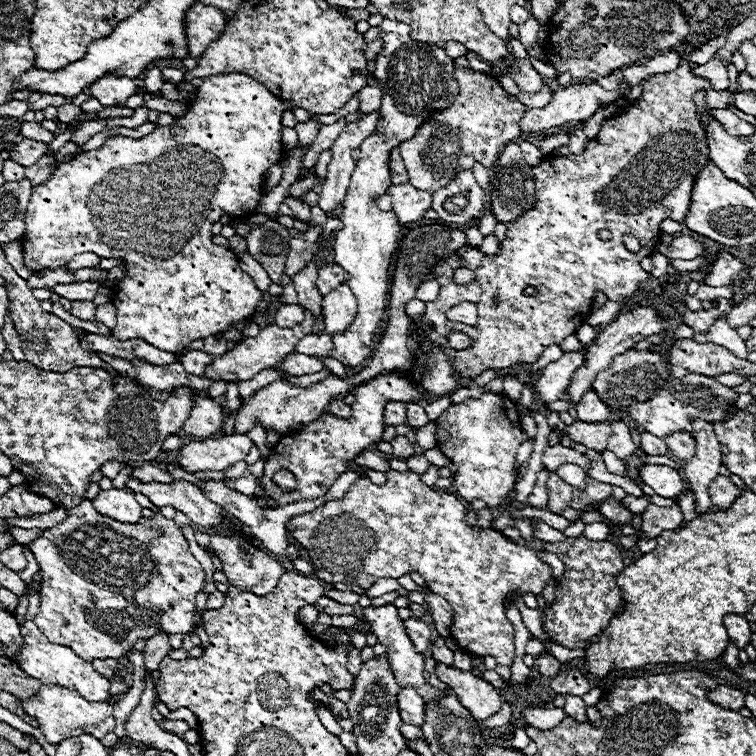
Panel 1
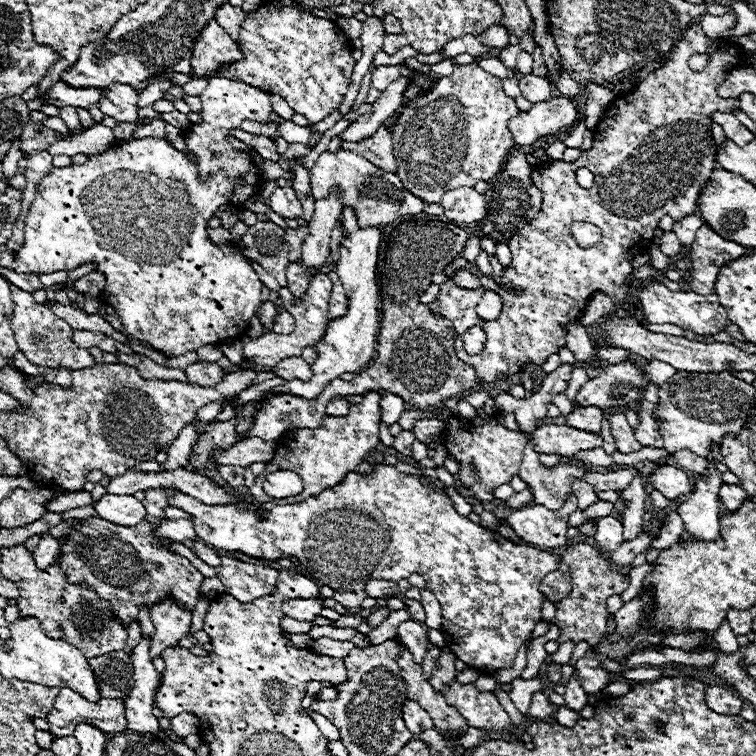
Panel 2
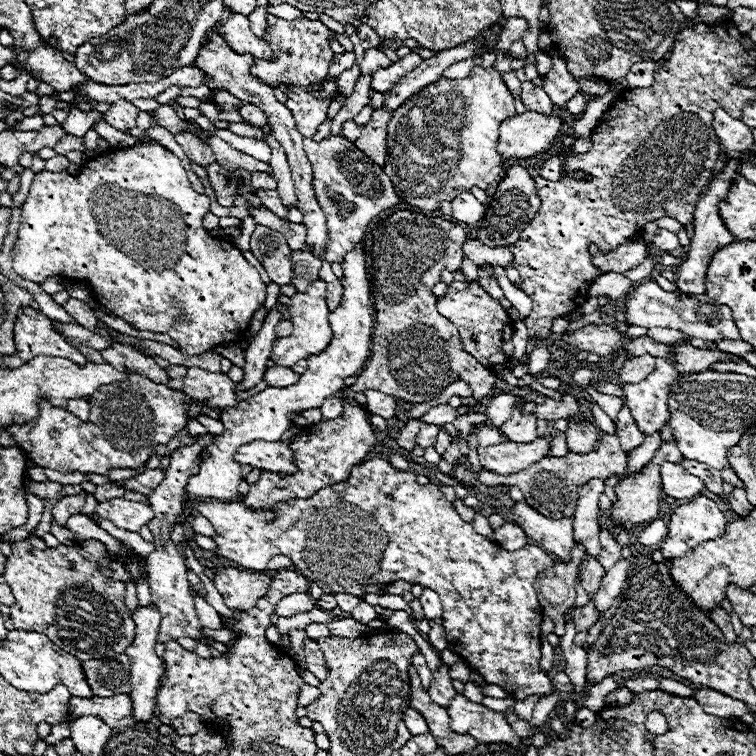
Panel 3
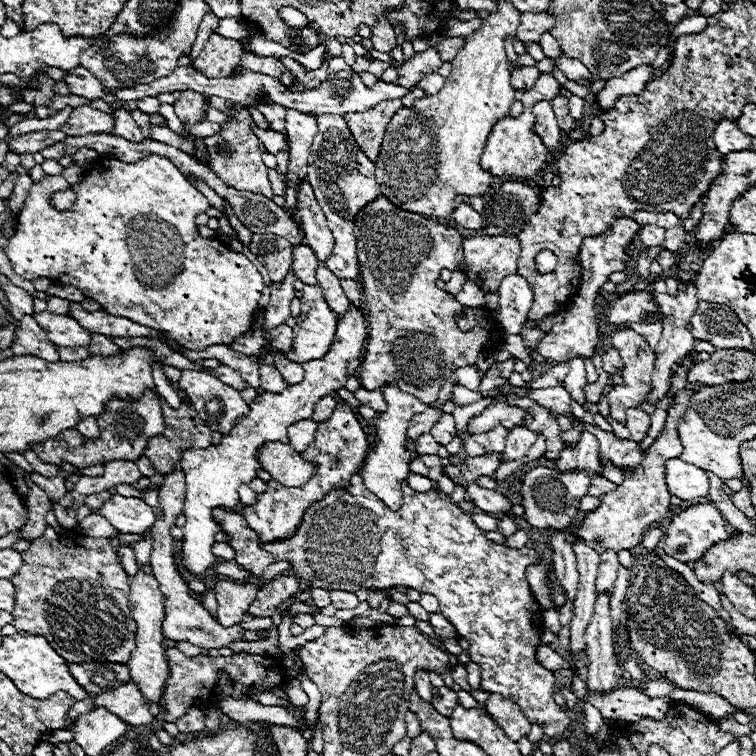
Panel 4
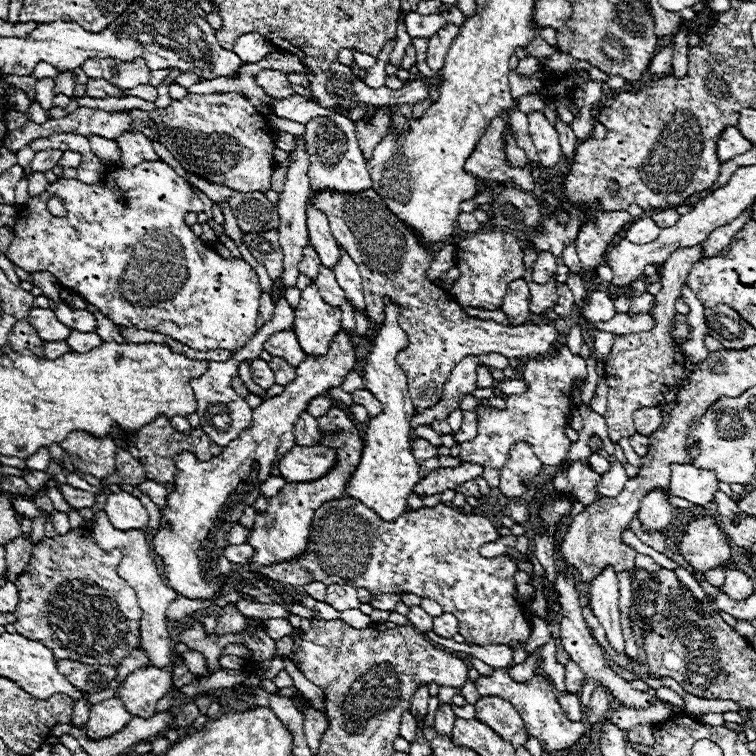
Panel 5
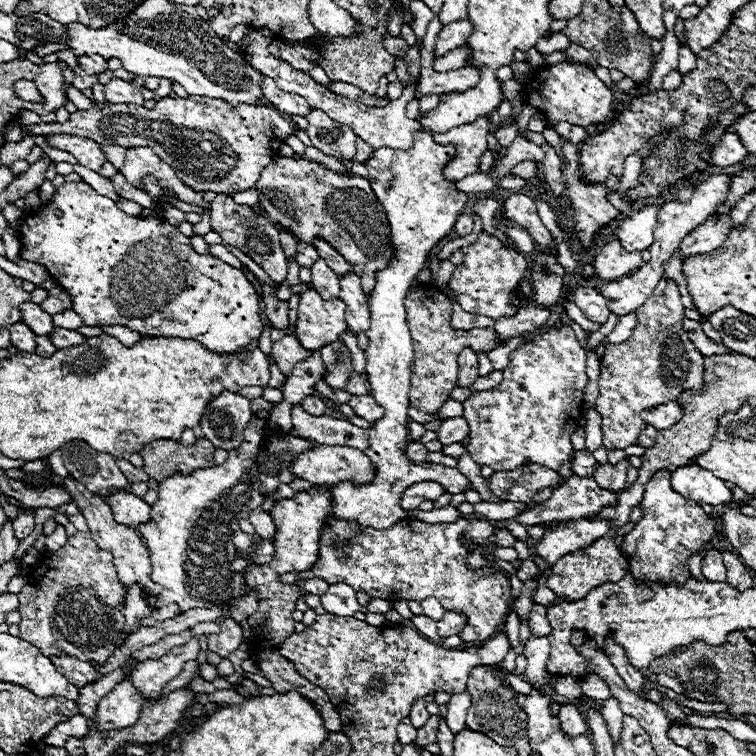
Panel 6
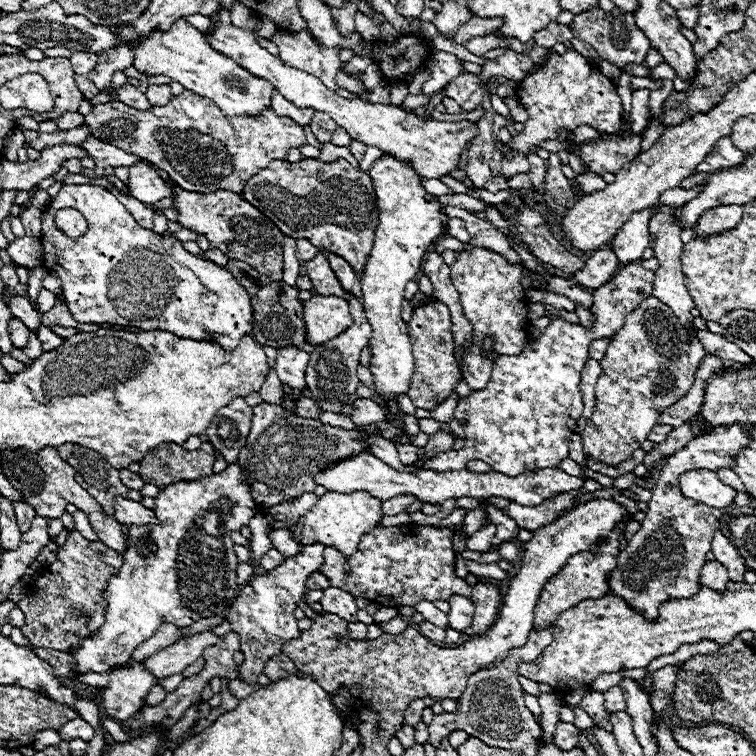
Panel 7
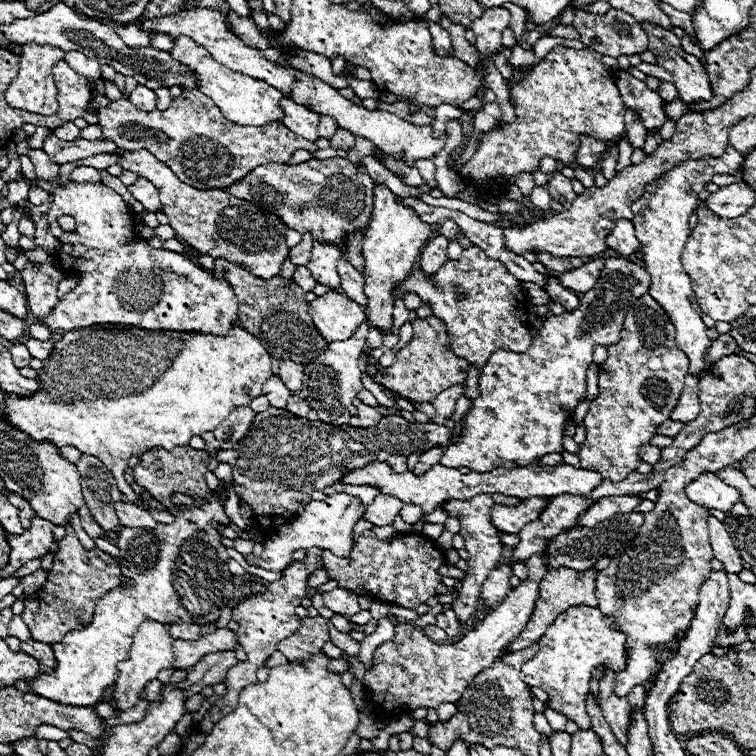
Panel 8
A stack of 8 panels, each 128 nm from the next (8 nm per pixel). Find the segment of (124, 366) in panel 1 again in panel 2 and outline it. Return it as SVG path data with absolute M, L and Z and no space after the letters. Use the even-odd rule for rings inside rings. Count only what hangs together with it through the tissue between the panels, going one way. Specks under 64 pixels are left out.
M88 348L88 354L94 358L94 362L96 362L96 364L112 364L112 362L118 362L114 354L102 352L100 348Z

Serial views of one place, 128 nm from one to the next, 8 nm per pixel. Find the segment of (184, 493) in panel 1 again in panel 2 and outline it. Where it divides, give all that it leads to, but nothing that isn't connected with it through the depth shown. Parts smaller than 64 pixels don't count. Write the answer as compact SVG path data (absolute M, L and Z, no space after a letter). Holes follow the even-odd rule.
M376 464L374 470L370 474L360 474L360 472L348 472L342 482L338 486L332 486L332 488L326 488L320 496L314 496L314 498L308 498L304 502L298 502L298 504L284 504L284 506L278 506L278 504L202 504L198 502L196 498L190 498L182 492L178 492L172 500L170 500L170 506L176 506L188 514L194 516L194 528L196 528L196 534L204 540L204 544L212 546L214 550L218 552L242 552L246 556L252 556L252 558L262 558L262 560L278 560L278 558L286 558L286 556L294 556L300 564L300 568L306 572L308 578L314 578L314 582L318 582L318 586L330 586L332 590L336 592L360 592L364 590L366 582L368 580L392 580L392 582L398 582L402 578L408 578L410 574L420 574L424 580L426 580L426 588L434 592L434 596L438 598L438 602L442 604L442 616L448 620L448 622L442 622L442 632L444 632L444 638L446 638L446 646L452 654L456 654L464 664L468 664L470 668L478 670L480 674L494 674L496 670L502 670L502 668L512 668L514 666L514 658L518 654L518 650L530 642L530 634L536 626L536 622L542 620L542 602L544 602L544 596L542 592L538 590L542 578L548 574L548 572L554 572L558 568L558 560L554 554L550 552L544 552L544 550L538 550L538 548L532 548L528 544L512 544L510 540L506 540L504 536L500 536L498 532L490 532L474 522L470 522L468 518L460 518L452 506L452 500L446 496L446 494L440 494L436 492L432 486L422 486L418 476L416 474L404 474L400 470L396 470L396 466L388 466L388 464ZM256 510L264 510L264 516L258 518L256 516Z

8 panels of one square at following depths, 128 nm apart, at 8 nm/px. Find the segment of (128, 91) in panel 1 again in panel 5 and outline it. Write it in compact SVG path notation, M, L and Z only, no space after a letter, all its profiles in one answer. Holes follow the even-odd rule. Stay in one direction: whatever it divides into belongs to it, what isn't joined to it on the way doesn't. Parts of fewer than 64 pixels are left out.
M124 132L116 142L122 150L122 158L120 158L122 168L134 168L140 162L160 160L158 154L154 152L152 142L146 140L140 132Z

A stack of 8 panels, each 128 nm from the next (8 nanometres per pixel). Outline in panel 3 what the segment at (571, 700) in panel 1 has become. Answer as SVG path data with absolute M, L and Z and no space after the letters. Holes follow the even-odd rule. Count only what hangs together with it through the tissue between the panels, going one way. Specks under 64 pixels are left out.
M574 620L566 622L566 634L560 636L560 648L564 652L566 660L566 674L570 674L570 682L576 692L584 690L586 684L586 650L582 646L574 644L576 636L576 624Z

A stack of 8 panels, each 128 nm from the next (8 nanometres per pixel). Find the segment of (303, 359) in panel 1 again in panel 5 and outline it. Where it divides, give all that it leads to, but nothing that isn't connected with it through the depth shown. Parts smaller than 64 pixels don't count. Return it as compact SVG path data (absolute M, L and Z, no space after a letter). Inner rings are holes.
M262 358L250 360L250 370L252 370L254 382L256 382L260 388L268 390L268 388L274 384L274 372L268 368L268 364L266 364Z

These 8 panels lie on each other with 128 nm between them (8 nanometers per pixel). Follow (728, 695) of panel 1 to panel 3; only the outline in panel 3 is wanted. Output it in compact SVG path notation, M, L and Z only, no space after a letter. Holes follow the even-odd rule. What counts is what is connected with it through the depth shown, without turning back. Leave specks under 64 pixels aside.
M700 688L694 690L694 700L702 706L702 710L706 710L706 714L718 716L718 718L740 718L746 712L754 714L750 710L750 706L746 706L744 702L738 702L734 698L726 698L726 694L718 694L718 690L710 690L710 688Z

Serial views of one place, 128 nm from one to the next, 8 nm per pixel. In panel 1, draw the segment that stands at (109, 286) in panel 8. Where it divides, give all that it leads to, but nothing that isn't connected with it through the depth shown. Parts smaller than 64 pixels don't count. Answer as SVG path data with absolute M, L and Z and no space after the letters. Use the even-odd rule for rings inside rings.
M234 72L234 74L220 74L220 76L204 78L204 84L196 92L196 100L192 102L192 106L188 106L188 112L182 118L174 118L174 124L170 128L158 126L152 134L138 138L138 140L126 138L126 136L114 136L114 138L108 138L100 150L78 152L78 156L72 162L56 164L50 180L46 180L44 184L34 188L34 192L30 196L30 204L26 208L26 218L24 218L26 232L22 238L24 266L32 272L40 272L44 268L60 268L60 266L66 266L76 254L84 254L84 252L94 252L104 258L122 258L126 274L122 276L118 288L114 288L116 300L112 300L112 304L118 310L118 324L116 324L116 328L112 328L112 336L116 336L118 340L144 338L148 344L152 344L164 352L178 354L194 340L206 340L208 336L224 334L230 326L238 324L240 320L248 320L256 312L258 304L248 304L248 302L260 302L262 292L256 288L254 280L240 268L238 256L230 248L216 246L210 240L210 236L212 236L210 228L214 222L218 222L218 218L222 214L242 218L256 210L258 200L260 200L260 180L262 180L264 172L272 164L276 164L280 154L284 152L282 142L280 142L280 130L282 130L280 118L282 118L282 100L278 100L274 94L270 94L260 82L254 82L250 76ZM182 238L190 238L190 242L186 242L186 246L182 246Z

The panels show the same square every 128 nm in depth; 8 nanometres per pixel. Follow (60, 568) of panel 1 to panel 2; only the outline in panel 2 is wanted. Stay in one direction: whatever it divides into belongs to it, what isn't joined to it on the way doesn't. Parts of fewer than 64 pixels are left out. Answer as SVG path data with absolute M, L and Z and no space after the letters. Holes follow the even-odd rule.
M88 518L80 520L80 532L72 532L68 536L68 544L62 548L62 570L68 576L68 582L86 580L94 586L98 596L112 604L114 614L122 618L124 626L138 616L140 604L152 606L158 598L174 598L188 610L198 602L198 590L204 576L184 556L156 546L156 542L164 542L152 532L158 524L160 522L140 522L134 528L126 528L114 526L102 518Z

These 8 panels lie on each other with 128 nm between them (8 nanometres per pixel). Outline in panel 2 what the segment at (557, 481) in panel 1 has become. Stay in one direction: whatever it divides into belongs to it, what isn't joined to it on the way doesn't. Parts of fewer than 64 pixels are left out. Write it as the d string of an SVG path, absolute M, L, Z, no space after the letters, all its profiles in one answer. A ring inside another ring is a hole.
M570 494L566 504L552 512L546 510L544 506L532 504L520 510L514 510L504 519L498 519L498 524L512 524L512 528L516 530L516 534L530 542L530 544L538 544L538 546L548 546L548 548L564 548L568 544L568 516L572 512L576 512L576 496Z

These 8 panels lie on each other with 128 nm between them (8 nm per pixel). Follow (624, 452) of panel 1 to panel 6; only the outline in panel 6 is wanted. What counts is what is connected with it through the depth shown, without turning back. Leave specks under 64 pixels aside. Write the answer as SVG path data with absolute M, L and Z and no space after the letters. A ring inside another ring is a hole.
M670 402L670 404L662 404L654 410L644 410L642 418L646 420L648 426L654 426L658 430L666 430L670 426L674 426L680 418L684 416L684 408L678 402Z

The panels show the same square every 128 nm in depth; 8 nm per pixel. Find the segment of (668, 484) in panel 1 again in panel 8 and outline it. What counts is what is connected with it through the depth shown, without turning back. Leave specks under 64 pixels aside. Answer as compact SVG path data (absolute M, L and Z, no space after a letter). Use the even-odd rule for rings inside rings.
M704 472L694 482L686 486L686 496L692 502L698 502L698 506L704 506L708 510L722 510L730 512L732 506L740 500L740 492L732 486L724 484L716 474Z

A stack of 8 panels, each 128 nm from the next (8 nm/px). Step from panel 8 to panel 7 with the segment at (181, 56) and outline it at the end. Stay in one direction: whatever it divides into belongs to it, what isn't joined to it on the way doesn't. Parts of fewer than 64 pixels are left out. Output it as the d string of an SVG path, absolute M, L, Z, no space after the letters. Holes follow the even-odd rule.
M184 18L174 22L174 28L168 32L152 32L146 38L136 50L134 68L138 72L148 72L150 76L164 74L180 82L186 90L194 90L194 94L210 98L226 116L260 116L260 112L272 104L274 86L270 82L252 76L230 58L212 50L204 40L204 34Z

